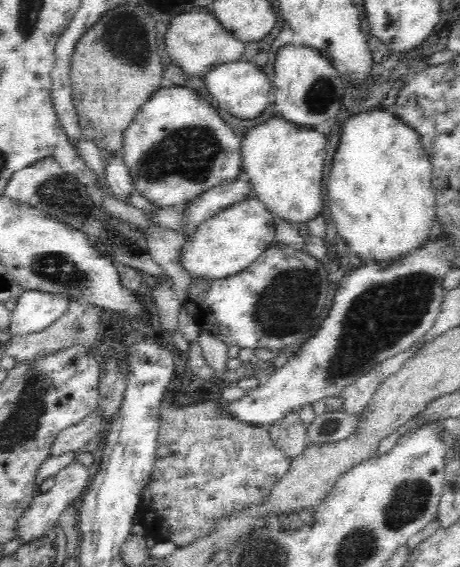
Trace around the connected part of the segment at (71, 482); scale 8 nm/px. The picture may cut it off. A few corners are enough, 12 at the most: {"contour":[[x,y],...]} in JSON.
{"contour":[[76,460],[53,476],[19,519],[20,544],[55,528],[91,481]]}

